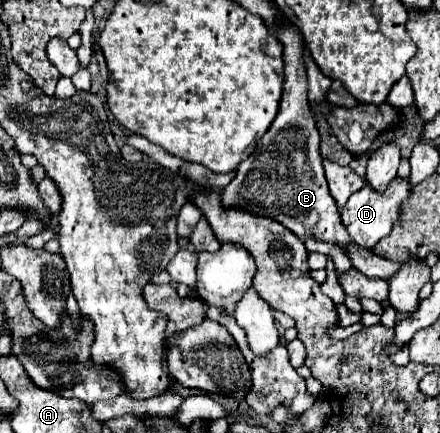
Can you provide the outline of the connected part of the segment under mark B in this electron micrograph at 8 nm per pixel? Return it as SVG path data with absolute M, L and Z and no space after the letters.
M288 25L284 29L278 29L276 37L284 45L284 89L282 89L280 109L278 109L276 119L268 127L268 133L264 133L264 137L260 139L252 157L244 159L236 167L236 175L234 175L232 183L220 191L222 207L224 209L242 209L242 211L248 211L254 215L274 219L274 221L282 223L284 227L288 227L298 237L304 237L308 233L308 235L314 235L314 237L328 241L328 243L350 243L348 231L344 229L344 225L340 221L338 207L332 201L332 195L328 193L328 183L326 183L324 169L322 169L322 157L318 151L320 135L318 135L316 121L314 121L310 105L308 105L306 69L304 69L304 63L300 59L302 57L302 43L300 43L302 35L298 33L296 27Z

